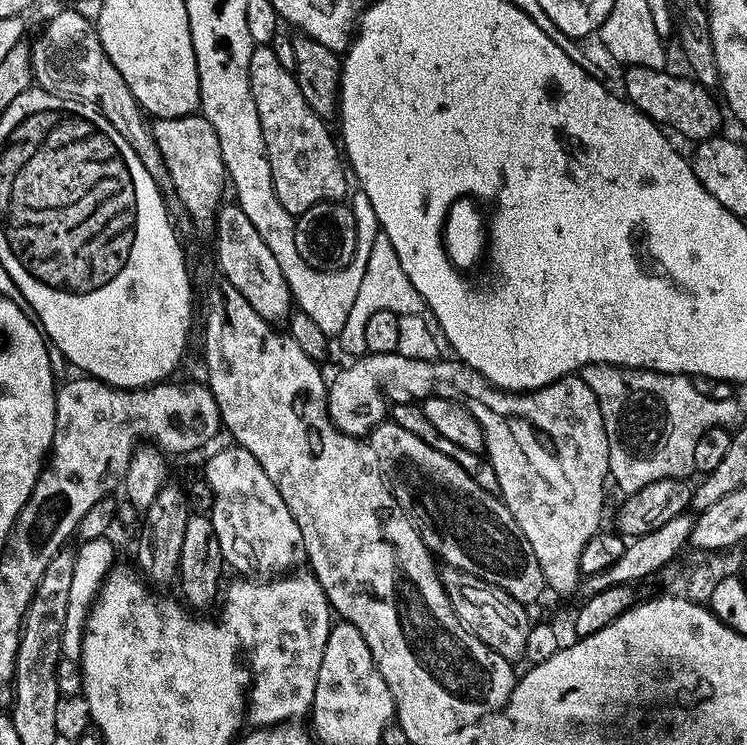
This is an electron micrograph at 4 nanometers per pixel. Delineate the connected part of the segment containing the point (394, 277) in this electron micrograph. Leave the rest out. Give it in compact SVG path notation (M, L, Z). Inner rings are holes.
M381 233L375 239L374 249L371 250L370 254L370 262L366 268L366 275L357 301L354 302L353 313L350 314L345 329L338 337L338 344L346 355L352 356L351 359L360 359L369 353L366 341L366 325L370 319L374 318L374 314L390 312L399 317L419 316L423 315L425 310L421 295L418 294L418 290L414 288L414 284L410 282L410 278L402 269L401 262L398 261L397 252L390 245L389 239Z

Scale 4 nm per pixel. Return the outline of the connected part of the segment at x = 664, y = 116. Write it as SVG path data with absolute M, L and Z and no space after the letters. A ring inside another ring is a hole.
M632 67L626 71L625 97L644 116L650 117L661 127L674 128L692 144L713 139L722 124L722 114L708 91L691 77L682 78L671 71L655 71L648 67Z

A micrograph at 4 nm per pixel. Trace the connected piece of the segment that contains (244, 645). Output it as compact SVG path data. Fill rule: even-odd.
M300 570L283 578L269 579L267 582L236 578L232 585L229 583L223 589L223 604L222 624L233 633L239 647L246 653L246 664L250 669L250 703L246 708L247 723L250 722L252 726L261 729L303 721L303 716L305 719L314 706L314 694L318 690L318 674L322 670L322 658L326 658L326 646L334 627L332 605L329 604L316 577L311 571Z

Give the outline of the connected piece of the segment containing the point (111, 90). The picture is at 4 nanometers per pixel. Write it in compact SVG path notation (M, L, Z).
M60 12L32 44L32 75L43 91L89 104L100 112L125 138L147 133L145 115L118 66L110 62L100 41L97 25L80 12Z

